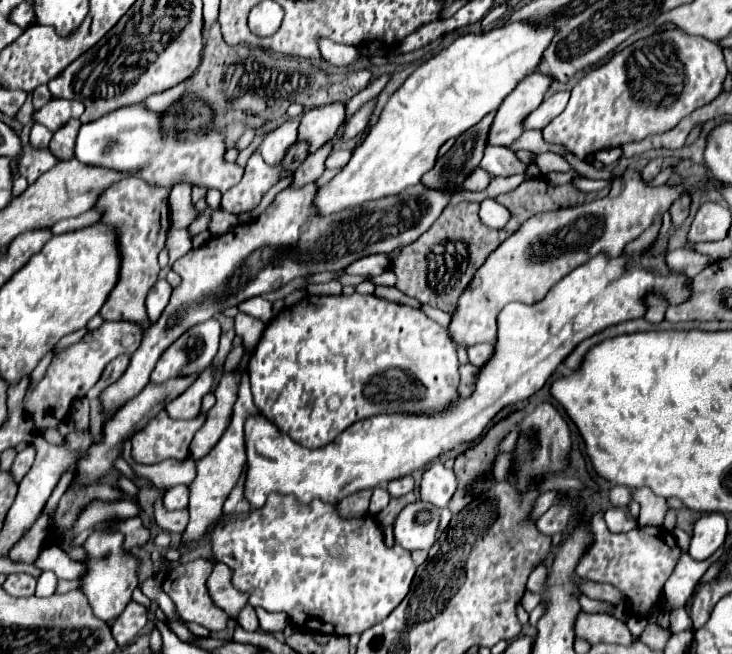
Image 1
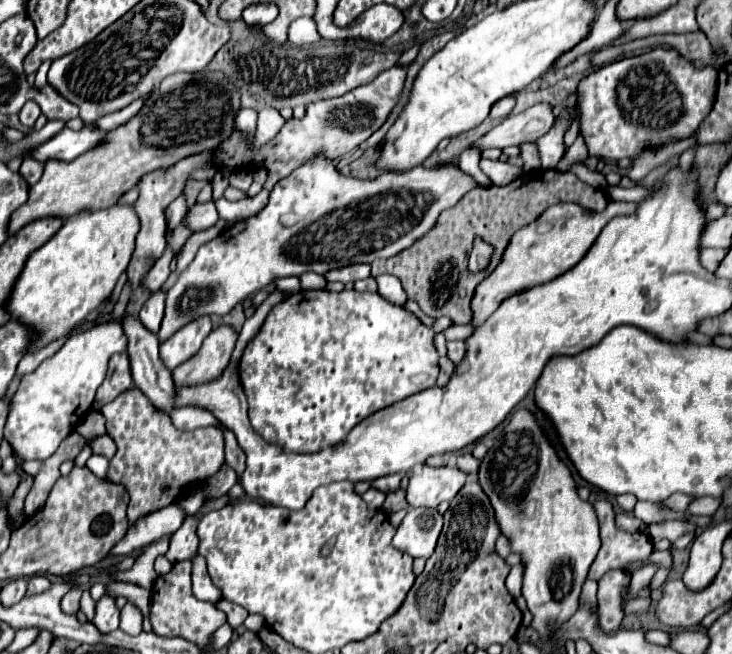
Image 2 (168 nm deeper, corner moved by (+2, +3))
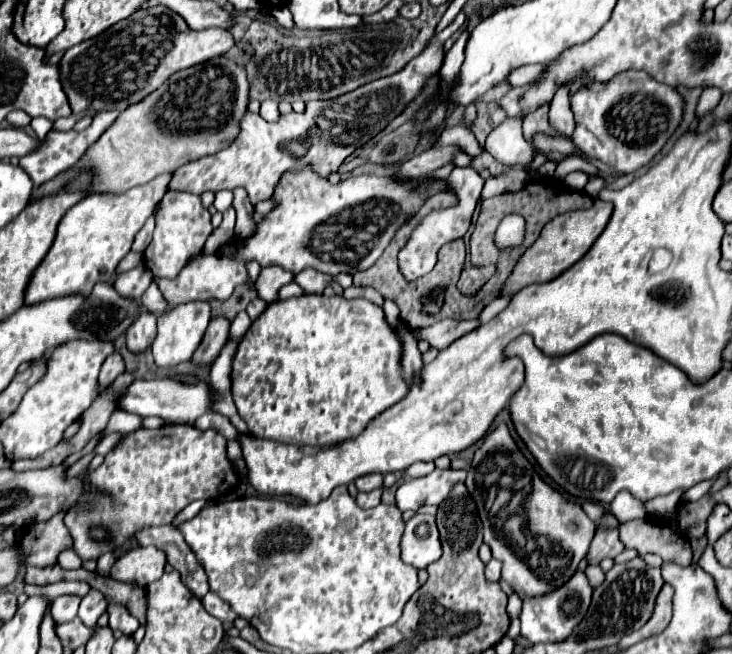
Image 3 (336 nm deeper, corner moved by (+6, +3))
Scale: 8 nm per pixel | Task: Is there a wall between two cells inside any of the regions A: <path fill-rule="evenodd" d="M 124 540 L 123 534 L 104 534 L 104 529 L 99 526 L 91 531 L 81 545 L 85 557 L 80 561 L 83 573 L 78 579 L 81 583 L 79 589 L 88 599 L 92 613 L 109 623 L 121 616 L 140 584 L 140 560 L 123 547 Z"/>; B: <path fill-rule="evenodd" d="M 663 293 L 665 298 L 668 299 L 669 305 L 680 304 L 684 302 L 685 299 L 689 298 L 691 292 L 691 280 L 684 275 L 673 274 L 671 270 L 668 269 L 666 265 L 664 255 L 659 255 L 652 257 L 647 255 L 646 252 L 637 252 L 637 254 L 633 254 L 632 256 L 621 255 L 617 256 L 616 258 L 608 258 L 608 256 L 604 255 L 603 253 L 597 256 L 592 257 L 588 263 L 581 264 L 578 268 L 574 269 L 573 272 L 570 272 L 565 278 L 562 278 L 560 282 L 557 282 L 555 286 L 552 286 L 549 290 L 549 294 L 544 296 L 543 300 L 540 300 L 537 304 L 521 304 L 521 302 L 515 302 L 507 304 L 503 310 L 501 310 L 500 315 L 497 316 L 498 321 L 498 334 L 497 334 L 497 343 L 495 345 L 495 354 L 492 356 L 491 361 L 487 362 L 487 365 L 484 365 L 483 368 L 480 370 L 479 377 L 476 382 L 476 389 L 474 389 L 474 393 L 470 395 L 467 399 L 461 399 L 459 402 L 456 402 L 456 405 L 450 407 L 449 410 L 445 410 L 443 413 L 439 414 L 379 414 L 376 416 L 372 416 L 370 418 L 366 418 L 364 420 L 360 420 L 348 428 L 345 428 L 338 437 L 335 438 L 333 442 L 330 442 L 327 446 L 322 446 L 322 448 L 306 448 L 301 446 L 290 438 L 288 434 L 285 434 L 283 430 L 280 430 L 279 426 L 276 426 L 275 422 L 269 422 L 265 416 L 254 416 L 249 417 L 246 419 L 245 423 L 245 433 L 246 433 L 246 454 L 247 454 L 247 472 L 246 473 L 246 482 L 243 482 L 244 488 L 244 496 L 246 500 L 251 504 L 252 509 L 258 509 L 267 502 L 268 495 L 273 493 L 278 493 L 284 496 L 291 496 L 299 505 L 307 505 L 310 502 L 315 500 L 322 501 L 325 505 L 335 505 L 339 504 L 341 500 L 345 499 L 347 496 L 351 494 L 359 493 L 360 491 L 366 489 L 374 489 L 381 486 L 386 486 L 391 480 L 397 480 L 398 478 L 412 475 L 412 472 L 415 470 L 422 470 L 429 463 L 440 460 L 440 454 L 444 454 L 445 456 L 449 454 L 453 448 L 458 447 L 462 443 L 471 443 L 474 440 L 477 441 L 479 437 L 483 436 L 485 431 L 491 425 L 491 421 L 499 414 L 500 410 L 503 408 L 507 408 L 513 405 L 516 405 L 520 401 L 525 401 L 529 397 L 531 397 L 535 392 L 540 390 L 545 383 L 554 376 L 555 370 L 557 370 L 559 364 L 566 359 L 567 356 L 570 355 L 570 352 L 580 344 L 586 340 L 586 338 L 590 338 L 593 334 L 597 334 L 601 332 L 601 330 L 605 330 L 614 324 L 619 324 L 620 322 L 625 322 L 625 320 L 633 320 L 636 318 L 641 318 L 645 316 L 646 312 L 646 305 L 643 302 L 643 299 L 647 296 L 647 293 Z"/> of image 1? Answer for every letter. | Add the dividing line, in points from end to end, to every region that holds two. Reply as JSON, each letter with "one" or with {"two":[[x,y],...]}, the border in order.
{"A":"one","B":"one"}

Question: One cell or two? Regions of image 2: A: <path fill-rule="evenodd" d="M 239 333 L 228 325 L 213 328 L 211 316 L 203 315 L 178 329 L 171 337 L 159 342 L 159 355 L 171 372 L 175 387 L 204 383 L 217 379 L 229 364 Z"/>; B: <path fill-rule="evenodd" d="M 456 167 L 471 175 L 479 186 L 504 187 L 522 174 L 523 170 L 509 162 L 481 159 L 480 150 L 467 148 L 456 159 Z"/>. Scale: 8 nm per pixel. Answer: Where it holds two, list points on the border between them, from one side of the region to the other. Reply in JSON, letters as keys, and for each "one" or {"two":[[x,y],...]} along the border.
{"A":{"two":[[212,327],[201,342],[197,353],[170,371]]},"B":{"two":[[481,159],[478,162],[478,168],[491,185]]}}

